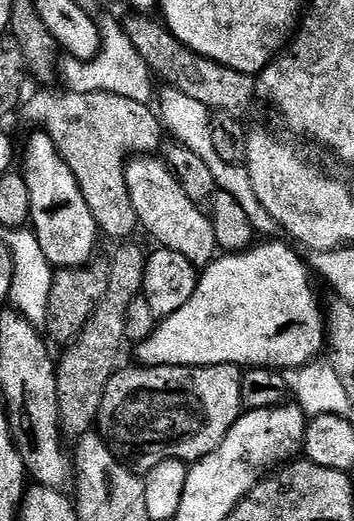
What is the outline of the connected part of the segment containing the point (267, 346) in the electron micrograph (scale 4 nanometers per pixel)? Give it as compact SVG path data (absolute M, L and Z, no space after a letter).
M262 241L237 253L222 253L205 264L188 305L165 316L150 336L137 344L137 362L144 367L162 368L231 363L241 369L289 369L302 368L317 360L324 351L324 311L321 306L318 308L318 299L310 284L312 271L302 255L298 256L286 244L278 242Z

